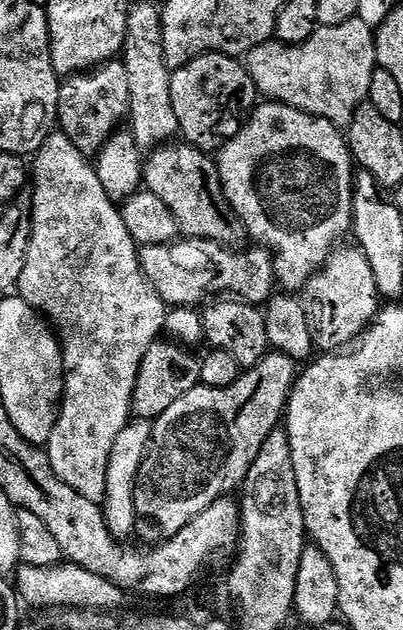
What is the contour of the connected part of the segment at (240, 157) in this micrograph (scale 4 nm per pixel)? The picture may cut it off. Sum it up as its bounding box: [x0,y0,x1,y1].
[216,101,356,293]

